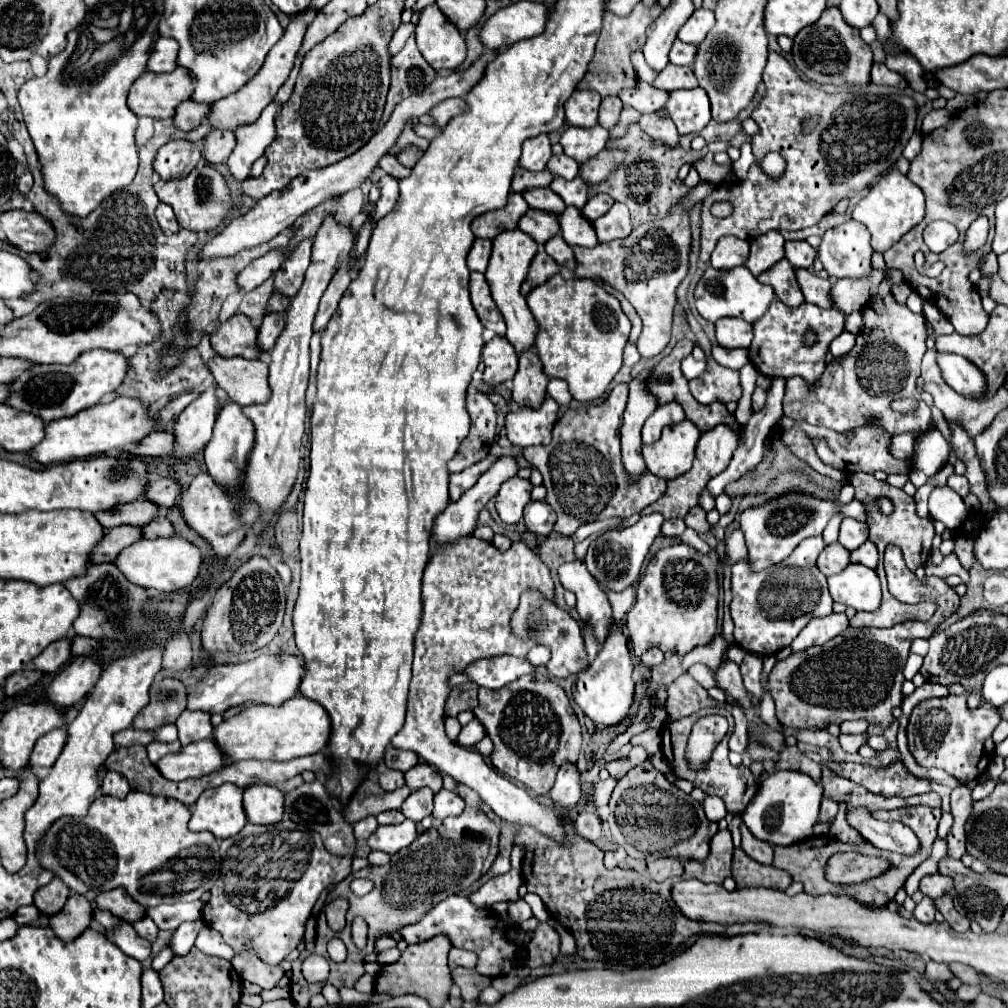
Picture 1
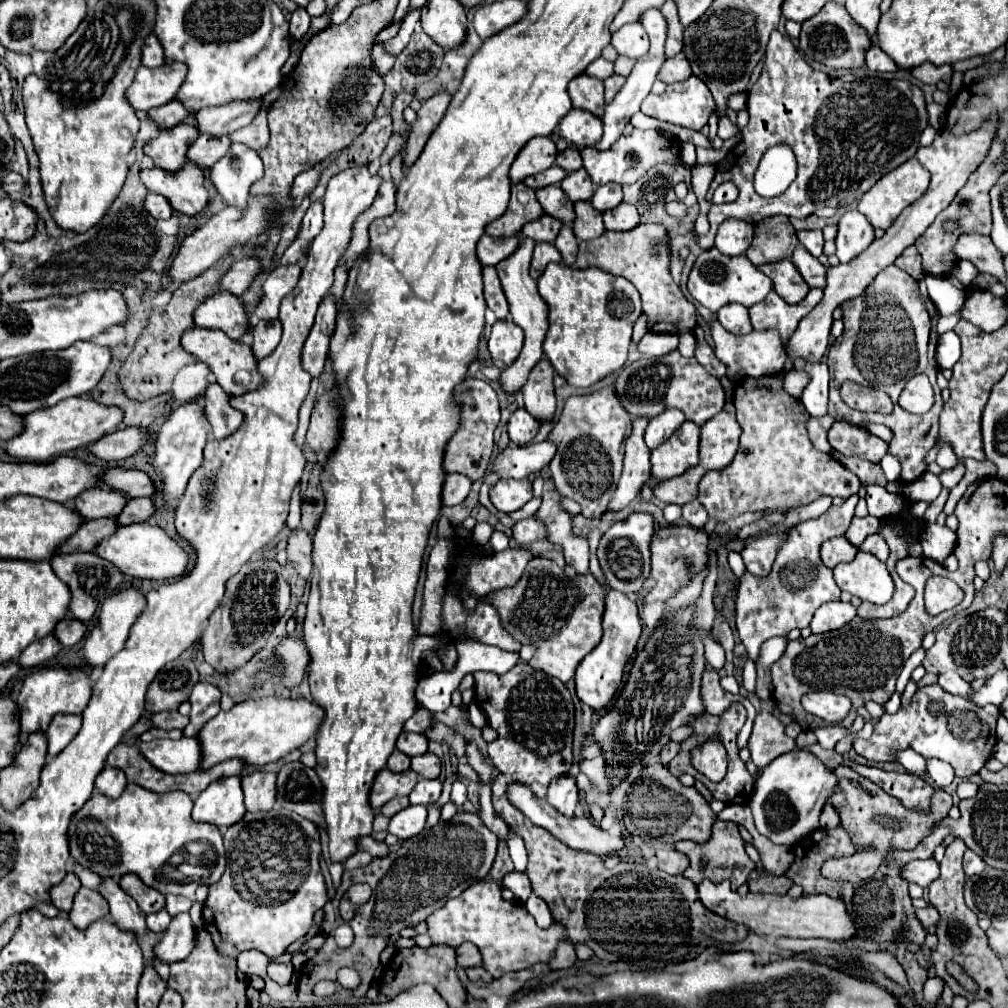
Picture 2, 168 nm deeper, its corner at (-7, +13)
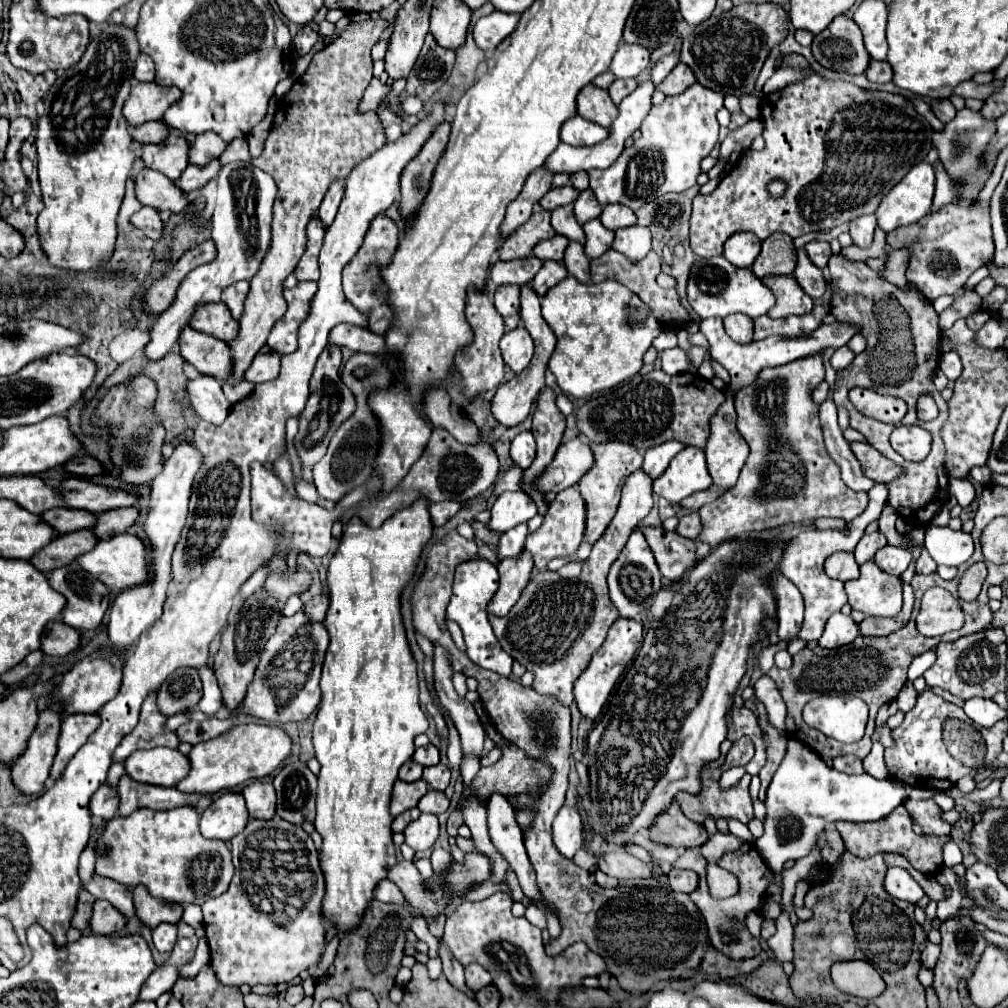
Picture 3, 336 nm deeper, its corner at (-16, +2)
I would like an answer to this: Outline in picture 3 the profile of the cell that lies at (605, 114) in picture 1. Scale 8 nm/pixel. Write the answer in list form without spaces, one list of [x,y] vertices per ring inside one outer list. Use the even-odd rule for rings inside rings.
[[[616,79],[610,87],[608,87],[608,93],[610,93],[610,97],[612,97],[612,101],[616,103],[616,105],[620,105],[620,101],[626,97],[626,95],[630,95],[634,89],[636,89],[636,81],[634,79]]]

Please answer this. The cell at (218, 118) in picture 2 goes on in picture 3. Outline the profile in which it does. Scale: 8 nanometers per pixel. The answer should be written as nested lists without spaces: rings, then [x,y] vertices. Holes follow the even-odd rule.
[[[214,131],[200,133],[190,147],[190,163],[206,165],[212,159],[218,159],[226,147],[228,147],[228,143],[222,141],[218,137],[218,133],[214,133]]]

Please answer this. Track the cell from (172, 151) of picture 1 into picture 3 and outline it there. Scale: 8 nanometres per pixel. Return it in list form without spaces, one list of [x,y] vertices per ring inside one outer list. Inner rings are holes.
[[[170,135],[168,141],[142,147],[142,159],[146,167],[160,171],[172,181],[176,181],[188,167],[188,153],[190,143],[184,137],[176,135]]]

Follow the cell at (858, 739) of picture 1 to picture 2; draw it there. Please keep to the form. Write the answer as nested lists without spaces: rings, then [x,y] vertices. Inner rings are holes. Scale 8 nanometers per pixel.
[[[939,684],[923,686],[919,688],[907,706],[901,706],[895,714],[883,714],[879,718],[879,724],[873,730],[873,736],[869,740],[857,738],[853,748],[859,756],[875,762],[897,762],[897,752],[913,748],[917,754],[921,754],[925,760],[937,758],[953,766],[955,776],[969,778],[977,774],[985,766],[985,758],[993,752],[995,746],[995,724],[1001,716],[1001,710],[993,704],[985,708],[975,708],[971,702],[943,692]],[[967,714],[975,714],[981,730],[979,736],[975,736],[975,730],[969,730],[971,718],[967,720]],[[959,716],[959,728],[955,728],[955,718]]]

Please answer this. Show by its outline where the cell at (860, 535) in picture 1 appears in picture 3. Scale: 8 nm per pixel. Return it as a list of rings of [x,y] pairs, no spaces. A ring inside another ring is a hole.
[[[866,533],[862,539],[860,539],[860,543],[856,545],[856,549],[854,549],[854,555],[856,555],[856,561],[858,561],[858,565],[862,565],[862,563],[866,563],[866,561],[870,561],[872,557],[874,557],[874,553],[880,549],[880,547],[884,547],[886,545],[886,537],[882,535],[882,533]]]

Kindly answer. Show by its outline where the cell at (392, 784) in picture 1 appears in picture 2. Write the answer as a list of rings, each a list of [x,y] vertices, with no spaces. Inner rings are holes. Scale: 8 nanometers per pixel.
[[[395,750],[395,752],[389,756],[387,768],[393,770],[393,772],[405,772],[405,770],[409,770],[409,756],[407,756],[407,754],[401,754],[399,750]]]

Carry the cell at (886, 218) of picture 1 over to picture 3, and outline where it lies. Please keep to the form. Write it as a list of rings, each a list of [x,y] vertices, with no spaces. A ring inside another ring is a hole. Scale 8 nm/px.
[[[920,163],[920,165],[916,165],[916,169],[912,169],[912,173],[908,173],[908,177],[904,177],[904,181],[900,181],[900,185],[896,185],[896,189],[892,189],[882,199],[880,207],[876,209],[878,227],[884,229],[886,233],[890,233],[902,225],[918,223],[922,217],[926,217],[930,213],[932,197],[934,197],[934,169],[928,163]]]

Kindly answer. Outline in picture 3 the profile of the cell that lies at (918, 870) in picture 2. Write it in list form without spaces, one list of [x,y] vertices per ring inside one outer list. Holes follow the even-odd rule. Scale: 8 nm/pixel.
[[[890,867],[886,873],[886,881],[884,881],[884,889],[902,901],[908,903],[918,903],[926,893],[924,889],[912,879],[912,875],[902,869],[902,867]]]

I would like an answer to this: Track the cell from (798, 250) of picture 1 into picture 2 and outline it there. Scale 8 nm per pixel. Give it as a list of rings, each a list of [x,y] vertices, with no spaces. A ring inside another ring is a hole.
[[[803,230],[803,232],[797,232],[797,238],[807,248],[807,252],[813,254],[815,258],[823,254],[823,232],[821,230]]]

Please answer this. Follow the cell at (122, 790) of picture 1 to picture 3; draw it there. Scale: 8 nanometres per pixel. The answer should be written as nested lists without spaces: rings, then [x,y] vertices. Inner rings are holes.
[[[102,785],[90,801],[90,811],[94,817],[102,817],[102,819],[112,819],[118,813],[118,805],[120,805],[120,797],[116,793],[116,787],[112,785]]]

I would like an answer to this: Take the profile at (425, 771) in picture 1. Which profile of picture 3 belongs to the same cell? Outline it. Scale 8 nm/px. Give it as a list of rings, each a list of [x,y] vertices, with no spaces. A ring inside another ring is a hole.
[[[442,763],[432,765],[432,767],[424,767],[422,779],[424,779],[432,789],[444,791],[446,785],[450,783],[450,769],[448,769],[446,765],[442,765]]]

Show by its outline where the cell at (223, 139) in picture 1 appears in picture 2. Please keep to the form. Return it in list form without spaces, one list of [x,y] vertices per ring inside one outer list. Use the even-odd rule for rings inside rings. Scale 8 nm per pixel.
[[[201,134],[193,146],[187,150],[187,160],[193,162],[195,166],[199,166],[201,170],[211,168],[219,158],[223,158],[223,154],[227,154],[227,148],[231,146],[229,136],[221,136],[221,138],[211,138],[207,134]]]

